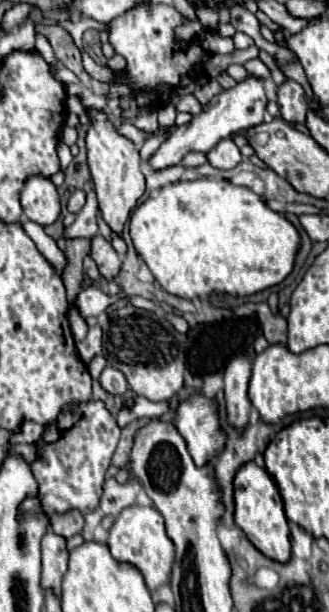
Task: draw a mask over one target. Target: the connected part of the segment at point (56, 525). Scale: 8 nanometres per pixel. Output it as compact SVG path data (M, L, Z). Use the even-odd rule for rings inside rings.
M68 511L66 515L54 515L54 517L50 517L50 527L56 535L70 539L72 535L82 531L84 517L80 511Z

